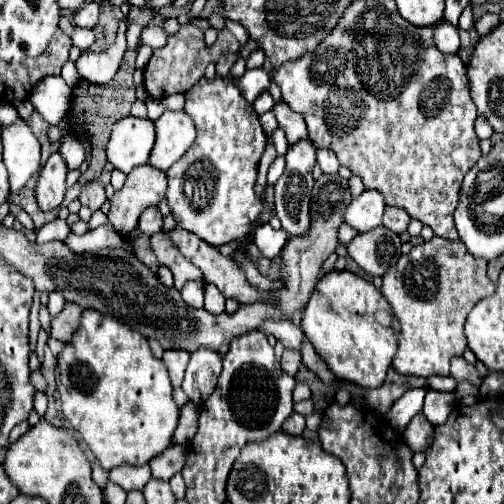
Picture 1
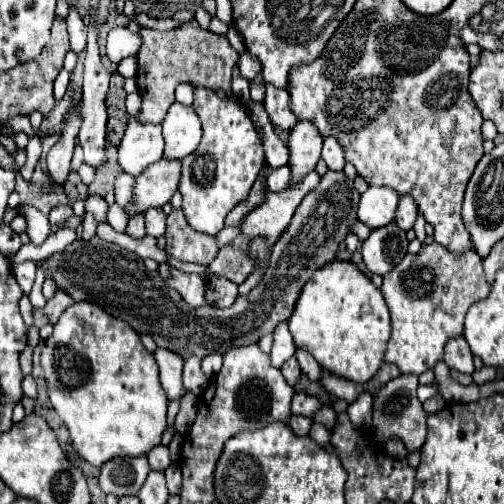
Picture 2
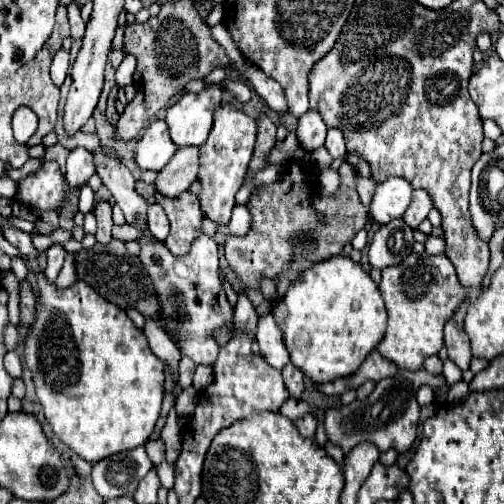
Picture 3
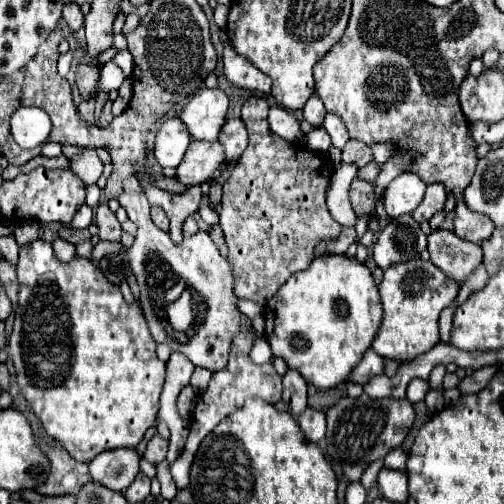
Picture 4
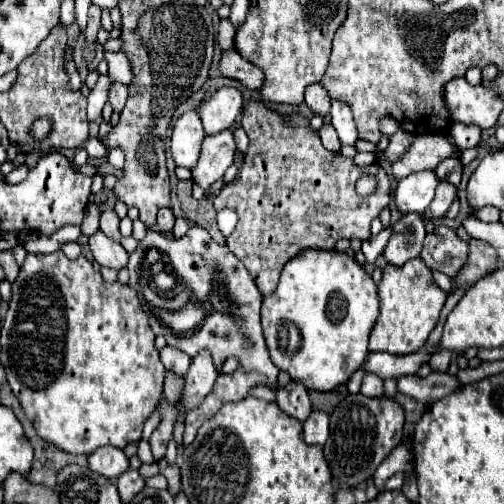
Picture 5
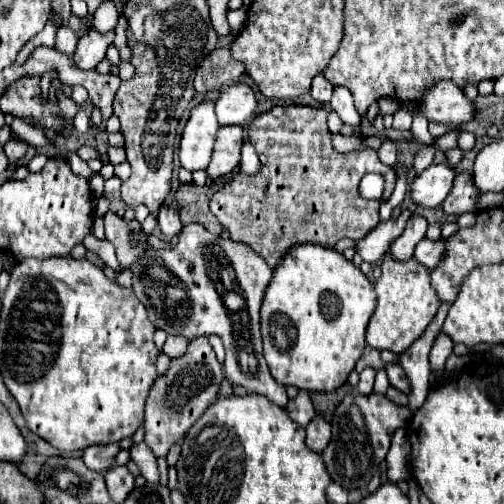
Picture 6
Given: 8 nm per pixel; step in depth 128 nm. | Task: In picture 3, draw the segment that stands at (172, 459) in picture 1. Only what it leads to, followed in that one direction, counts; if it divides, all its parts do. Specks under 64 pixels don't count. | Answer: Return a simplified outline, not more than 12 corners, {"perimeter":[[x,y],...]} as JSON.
{"perimeter":[[150,440],[146,448],[154,466],[164,462],[164,442]]}

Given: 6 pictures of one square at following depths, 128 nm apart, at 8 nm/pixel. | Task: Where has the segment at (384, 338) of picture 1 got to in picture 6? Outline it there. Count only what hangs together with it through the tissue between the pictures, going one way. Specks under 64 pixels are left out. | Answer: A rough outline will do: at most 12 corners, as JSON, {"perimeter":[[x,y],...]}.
{"perimeter":[[298,244],[260,310],[284,386],[340,388],[366,348],[370,280]]}

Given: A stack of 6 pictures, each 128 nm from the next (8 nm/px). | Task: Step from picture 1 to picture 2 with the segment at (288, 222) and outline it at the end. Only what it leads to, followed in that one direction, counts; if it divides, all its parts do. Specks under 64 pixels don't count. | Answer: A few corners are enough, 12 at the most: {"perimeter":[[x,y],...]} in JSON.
{"perimeter":[[302,120],[290,132],[288,186],[316,168],[322,136]]}

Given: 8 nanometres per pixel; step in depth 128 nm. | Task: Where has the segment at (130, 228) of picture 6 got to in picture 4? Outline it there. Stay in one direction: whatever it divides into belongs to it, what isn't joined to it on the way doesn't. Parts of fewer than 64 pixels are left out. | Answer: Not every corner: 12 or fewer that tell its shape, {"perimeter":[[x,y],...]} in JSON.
{"perimeter":[[98,204],[96,224],[104,242],[120,242],[122,228],[108,204]]}

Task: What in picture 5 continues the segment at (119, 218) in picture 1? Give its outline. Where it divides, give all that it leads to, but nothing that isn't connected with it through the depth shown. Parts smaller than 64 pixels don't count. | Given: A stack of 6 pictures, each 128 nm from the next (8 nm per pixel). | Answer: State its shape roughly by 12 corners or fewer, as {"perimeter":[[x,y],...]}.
{"perimeter":[[230,130],[206,136],[192,182],[206,190],[234,164]]}

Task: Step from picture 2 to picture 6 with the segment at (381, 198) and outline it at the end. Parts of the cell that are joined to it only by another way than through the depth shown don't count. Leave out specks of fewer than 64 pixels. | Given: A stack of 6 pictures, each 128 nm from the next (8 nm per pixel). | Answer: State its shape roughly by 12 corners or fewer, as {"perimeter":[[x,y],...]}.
{"perimeter":[[430,164],[410,186],[420,208],[436,208],[448,196],[456,170]]}

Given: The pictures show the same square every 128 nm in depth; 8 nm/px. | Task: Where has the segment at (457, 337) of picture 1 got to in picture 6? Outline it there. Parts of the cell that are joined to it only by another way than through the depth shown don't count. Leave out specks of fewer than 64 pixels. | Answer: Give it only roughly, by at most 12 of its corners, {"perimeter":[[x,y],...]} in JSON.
{"perimeter":[[382,260],[366,330],[376,350],[402,354],[440,308],[430,270]]}

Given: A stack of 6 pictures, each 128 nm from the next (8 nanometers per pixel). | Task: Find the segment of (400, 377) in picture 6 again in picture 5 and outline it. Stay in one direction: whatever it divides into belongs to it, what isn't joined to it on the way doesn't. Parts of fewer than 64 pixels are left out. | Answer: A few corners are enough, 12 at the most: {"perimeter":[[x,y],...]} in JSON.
{"perimeter":[[450,374],[402,376],[398,390],[432,404],[462,388]]}

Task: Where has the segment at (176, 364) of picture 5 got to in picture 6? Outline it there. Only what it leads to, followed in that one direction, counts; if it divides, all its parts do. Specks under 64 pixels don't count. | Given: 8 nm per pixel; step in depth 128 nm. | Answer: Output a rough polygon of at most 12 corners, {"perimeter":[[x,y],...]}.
{"perimeter":[[168,336],[162,352],[168,358],[184,356],[186,338]]}

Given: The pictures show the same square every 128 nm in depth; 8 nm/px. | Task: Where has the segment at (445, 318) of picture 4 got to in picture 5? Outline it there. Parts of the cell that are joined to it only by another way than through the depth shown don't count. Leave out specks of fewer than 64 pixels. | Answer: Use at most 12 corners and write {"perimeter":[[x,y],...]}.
{"perimeter":[[448,226],[426,236],[420,257],[450,280],[468,244]]}

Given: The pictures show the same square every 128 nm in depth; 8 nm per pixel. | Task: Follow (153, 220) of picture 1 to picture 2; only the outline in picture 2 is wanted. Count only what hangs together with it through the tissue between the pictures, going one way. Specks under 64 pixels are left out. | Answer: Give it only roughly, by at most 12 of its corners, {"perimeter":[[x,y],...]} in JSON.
{"perimeter":[[162,208],[144,212],[146,232],[162,236],[166,230],[166,214]]}

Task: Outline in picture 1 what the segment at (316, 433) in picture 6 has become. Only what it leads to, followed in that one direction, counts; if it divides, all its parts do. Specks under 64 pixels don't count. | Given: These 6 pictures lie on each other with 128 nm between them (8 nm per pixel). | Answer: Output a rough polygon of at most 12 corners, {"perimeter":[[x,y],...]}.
{"perimeter":[[292,414],[282,424],[282,432],[300,436],[304,432],[304,416]]}

